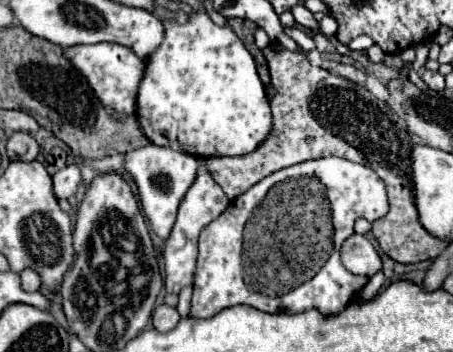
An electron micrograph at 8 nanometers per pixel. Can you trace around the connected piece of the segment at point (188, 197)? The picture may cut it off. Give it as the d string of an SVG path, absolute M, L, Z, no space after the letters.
M197 157L197 163L201 165L193 185L189 187L189 191L185 193L181 205L179 205L179 213L177 213L177 221L173 225L173 231L165 243L165 289L167 293L179 293L183 287L193 285L193 273L195 273L195 259L197 259L197 237L199 231L209 225L215 217L219 217L227 205L229 199L225 197L223 189L213 181L211 173L207 171L207 159L205 157Z

